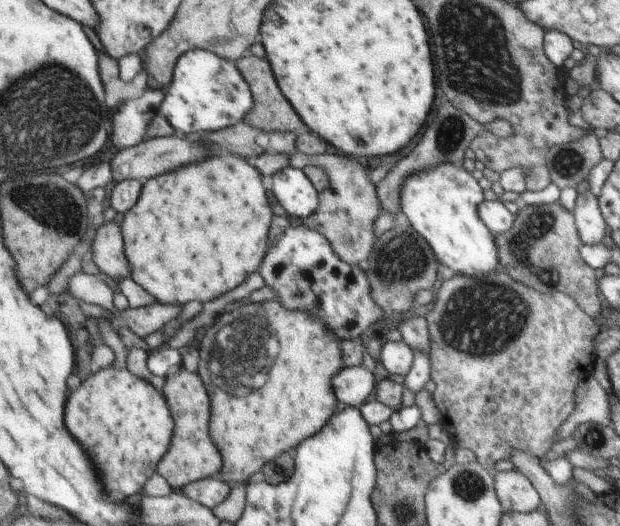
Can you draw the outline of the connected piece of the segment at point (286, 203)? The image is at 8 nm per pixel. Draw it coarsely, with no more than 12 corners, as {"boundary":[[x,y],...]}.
{"boundary":[[302,169],[272,176],[273,200],[304,219],[318,208],[317,188]]}

